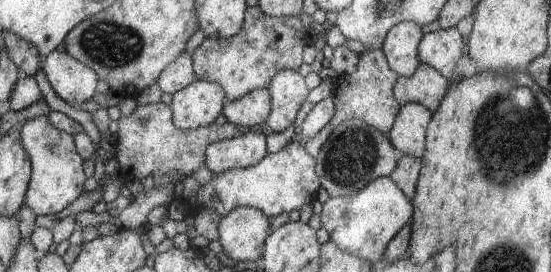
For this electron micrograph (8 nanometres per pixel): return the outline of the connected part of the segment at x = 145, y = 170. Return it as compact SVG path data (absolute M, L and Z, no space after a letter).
M151 103L138 105L137 109L125 117L121 115L119 122L119 139L115 141L116 161L119 162L121 175L126 178L139 179L153 175L155 186L175 184L193 176L206 159L205 149L217 141L232 139L242 130L230 122L224 125L201 126L191 130L181 130L172 121L172 110L169 105Z

